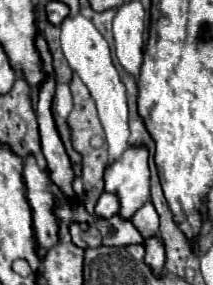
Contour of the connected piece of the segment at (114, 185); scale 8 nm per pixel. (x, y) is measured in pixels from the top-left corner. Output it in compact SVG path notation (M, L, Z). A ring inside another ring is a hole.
M132 145L114 163L108 165L104 173L106 191L116 193L120 199L120 215L130 219L138 207L150 199L150 167L148 167L148 147Z

